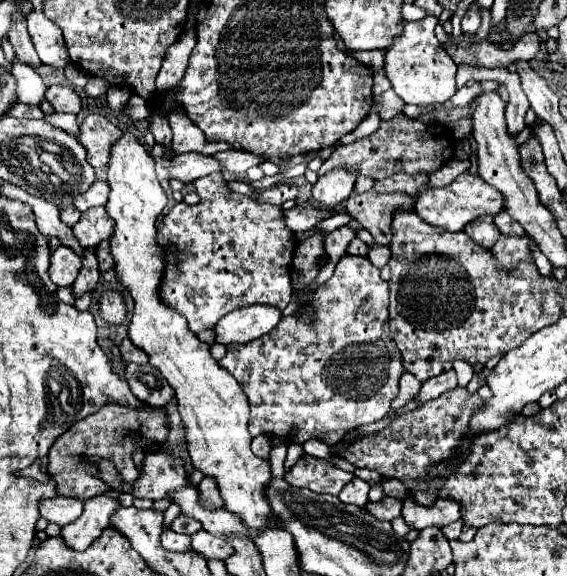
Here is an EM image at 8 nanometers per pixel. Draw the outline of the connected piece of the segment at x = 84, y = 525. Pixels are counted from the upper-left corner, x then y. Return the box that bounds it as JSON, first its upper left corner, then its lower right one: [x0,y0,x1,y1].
[62,495,122,551]

